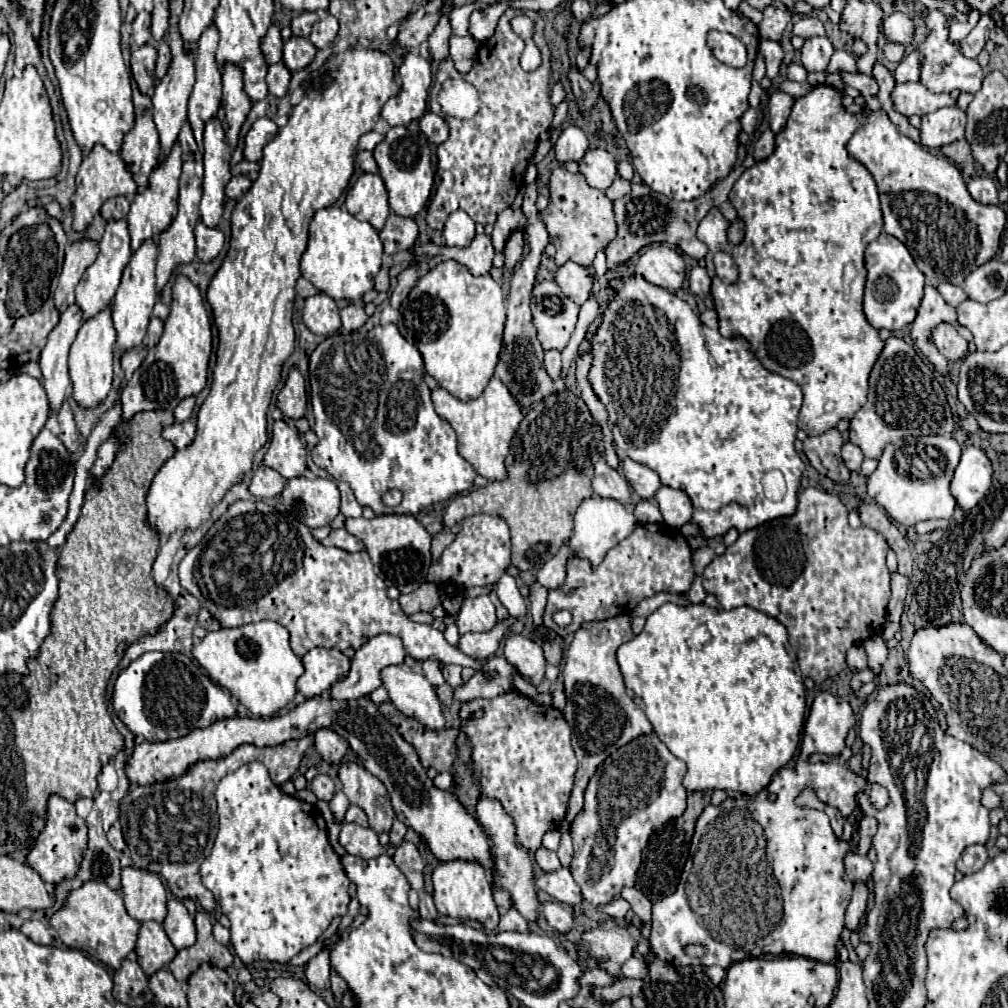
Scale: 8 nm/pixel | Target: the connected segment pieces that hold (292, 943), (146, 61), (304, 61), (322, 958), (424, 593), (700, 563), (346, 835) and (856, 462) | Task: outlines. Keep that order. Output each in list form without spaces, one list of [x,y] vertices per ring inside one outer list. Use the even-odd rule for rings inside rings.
[[[260,762],[244,764],[236,772],[226,774],[216,788],[216,800],[220,828],[210,856],[200,866],[202,882],[230,918],[232,944],[244,964],[254,960],[286,964],[300,950],[312,946],[326,932],[332,918],[348,912],[350,880],[340,864],[340,856],[328,842],[326,822],[316,806],[284,794]]]
[[[144,44],[132,52],[130,68],[142,94],[146,94],[146,90],[152,86],[154,64],[156,64],[156,48],[152,44]]]
[[[292,36],[286,44],[284,44],[284,64],[288,70],[296,72],[306,68],[316,56],[316,46],[304,38],[304,36]]]
[[[330,944],[328,950],[316,954],[308,966],[306,966],[306,978],[308,978],[308,984],[314,986],[314,988],[330,988],[330,950],[334,948],[336,944]]]
[[[426,582],[416,592],[402,594],[398,598],[398,602],[400,602],[402,610],[408,612],[408,614],[414,614],[414,612],[432,612],[442,602],[440,584]]]
[[[704,546],[704,548],[696,548],[694,552],[692,552],[692,564],[694,564],[694,570],[696,570],[696,574],[702,574],[702,570],[704,570],[704,566],[708,566],[710,562],[712,562],[712,558],[716,556],[716,552],[714,552],[714,548],[712,546]]]
[[[342,824],[340,844],[348,854],[360,858],[378,858],[384,854],[384,848],[378,842],[378,834],[372,828],[362,828],[358,824]]]
[[[844,442],[844,446],[842,446],[842,460],[844,460],[848,470],[860,470],[864,454],[862,454],[862,450],[858,446],[854,446],[850,442]]]

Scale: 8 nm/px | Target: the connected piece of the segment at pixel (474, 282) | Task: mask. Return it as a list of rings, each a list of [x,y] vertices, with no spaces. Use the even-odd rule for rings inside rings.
[[[448,260],[440,266],[432,268],[426,276],[418,280],[418,284],[412,288],[408,298],[402,304],[402,320],[404,320],[404,336],[416,344],[416,348],[422,354],[424,370],[452,396],[456,396],[462,402],[474,400],[482,394],[488,380],[494,374],[500,348],[502,348],[502,330],[506,322],[506,306],[504,306],[504,294],[498,282],[488,276],[472,276],[468,268],[462,264]]]

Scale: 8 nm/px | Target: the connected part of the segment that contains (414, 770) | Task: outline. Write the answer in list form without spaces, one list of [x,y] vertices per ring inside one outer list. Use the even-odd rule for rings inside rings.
[[[314,696],[284,716],[272,718],[228,718],[210,724],[208,728],[190,732],[184,738],[166,740],[166,742],[138,742],[134,746],[132,756],[126,762],[126,776],[132,784],[152,786],[156,782],[164,782],[170,778],[182,776],[188,766],[198,760],[218,760],[228,756],[240,744],[254,746],[276,746],[284,744],[290,738],[302,738],[314,734],[318,728],[330,728],[348,740],[350,748],[358,754],[364,768],[378,776],[390,794],[392,808],[396,818],[406,826],[414,828],[420,836],[424,836],[432,854],[440,862],[448,860],[476,860],[484,868],[492,868],[492,852],[488,852],[488,836],[480,824],[464,810],[458,798],[452,792],[438,790],[422,768],[414,748],[396,732],[396,728],[378,712],[378,706],[370,698],[356,700],[334,700],[324,696]]]

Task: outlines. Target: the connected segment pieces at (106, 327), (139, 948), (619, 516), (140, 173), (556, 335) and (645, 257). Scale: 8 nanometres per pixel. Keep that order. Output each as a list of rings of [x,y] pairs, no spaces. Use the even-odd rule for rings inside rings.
[[[112,304],[92,316],[92,320],[84,320],[78,330],[78,336],[70,348],[70,378],[74,386],[74,400],[84,408],[98,406],[112,388],[112,360],[114,360],[114,346],[116,346],[116,330],[112,324]]]
[[[154,920],[142,922],[134,950],[138,954],[138,964],[146,974],[166,968],[170,960],[176,956],[176,948],[168,940],[162,924]]]
[[[594,494],[580,504],[580,508],[574,516],[574,534],[568,542],[568,546],[570,546],[572,554],[590,560],[592,566],[598,566],[602,562],[602,558],[606,556],[606,552],[610,548],[614,548],[620,540],[624,540],[636,528],[636,524],[638,524],[638,520],[628,506],[620,504],[618,500],[602,498],[602,496]]]
[[[152,112],[136,116],[134,126],[128,130],[128,136],[124,136],[120,156],[126,164],[130,164],[138,192],[142,192],[148,184],[152,168],[160,162],[160,138],[152,120]]]
[[[542,280],[532,290],[530,308],[542,348],[564,350],[574,332],[580,306],[568,300],[552,280]]]
[[[652,244],[638,260],[636,272],[648,282],[670,292],[678,290],[686,278],[686,264],[682,254],[666,244]]]

